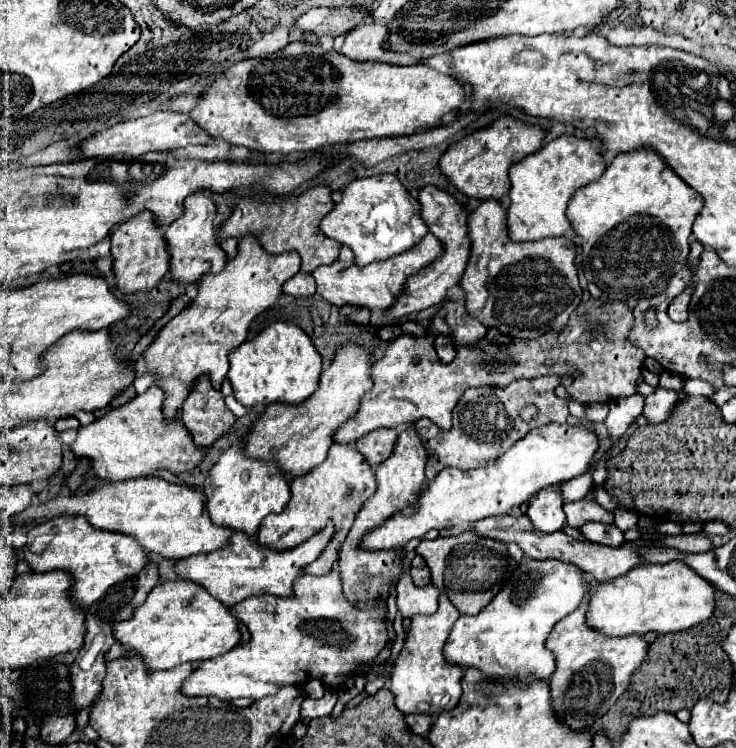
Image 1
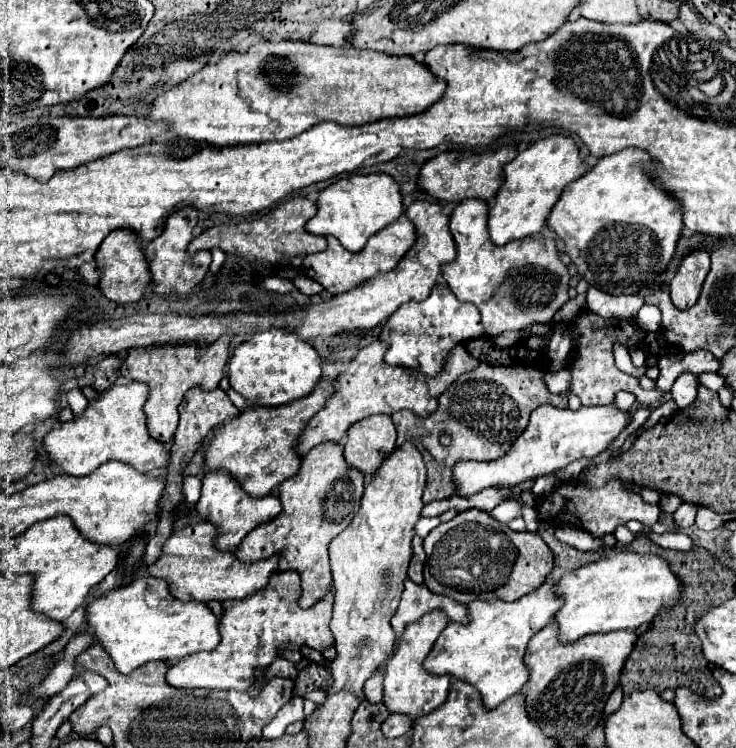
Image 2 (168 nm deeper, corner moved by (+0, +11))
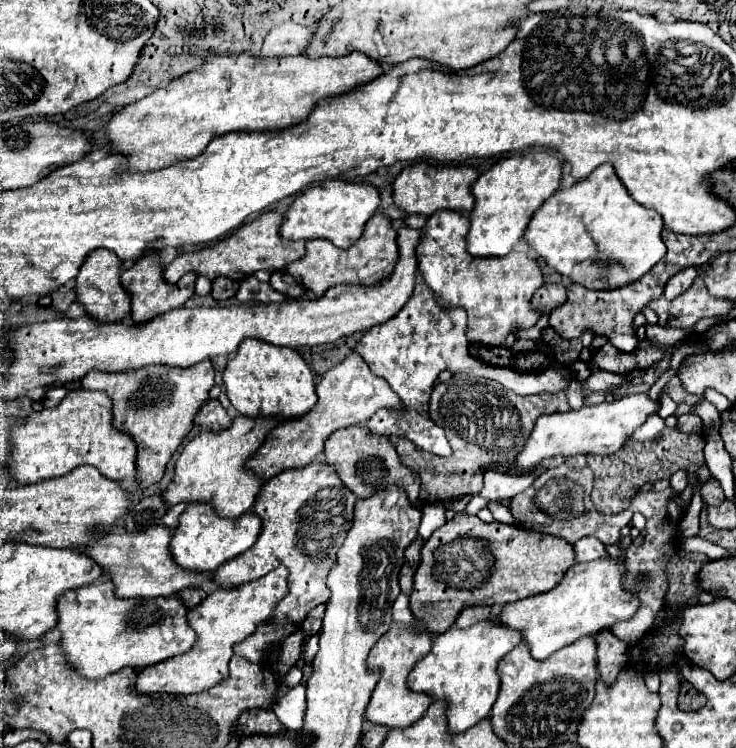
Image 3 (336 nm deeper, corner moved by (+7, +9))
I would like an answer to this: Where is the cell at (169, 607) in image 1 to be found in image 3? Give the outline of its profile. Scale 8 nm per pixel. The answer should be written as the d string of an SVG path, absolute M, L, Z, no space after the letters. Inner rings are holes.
M95 582L77 590L65 592L57 602L61 630L61 644L69 664L73 664L85 678L105 678L125 666L145 668L151 664L159 664L173 656L185 654L197 642L195 630L187 622L187 606L179 598L117 598L113 594L113 582Z

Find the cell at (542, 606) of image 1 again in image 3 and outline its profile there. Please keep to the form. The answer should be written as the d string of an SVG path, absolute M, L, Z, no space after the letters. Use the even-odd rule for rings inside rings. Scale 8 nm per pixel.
M493 618L481 620L465 630L451 626L447 632L441 632L433 638L431 652L413 666L407 684L415 692L425 692L433 698L447 700L449 732L465 732L489 716L501 686L497 678L497 664L517 644L521 644L521 634L501 626L501 622L493 622Z

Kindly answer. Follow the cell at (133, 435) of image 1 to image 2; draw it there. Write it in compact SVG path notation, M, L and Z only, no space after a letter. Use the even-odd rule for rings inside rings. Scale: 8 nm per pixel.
M132 382L132 384L114 384L108 390L100 392L94 400L88 402L86 410L80 416L74 416L68 422L58 424L56 428L52 428L46 438L44 438L44 450L50 458L50 462L54 466L60 468L62 474L68 476L86 476L90 472L94 472L100 464L108 462L108 460L118 460L124 462L132 468L136 468L138 472L152 472L156 468L164 468L168 464L168 450L170 444L162 444L158 440L152 440L146 432L146 416L144 416L144 400L148 398L148 386L140 384L140 382Z

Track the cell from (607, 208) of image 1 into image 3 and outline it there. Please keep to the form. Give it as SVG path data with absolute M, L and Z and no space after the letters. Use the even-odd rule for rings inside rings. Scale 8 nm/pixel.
M605 162L581 182L575 182L571 188L557 190L549 200L545 200L545 204L533 214L525 230L525 238L549 266L571 282L591 290L615 290L639 280L665 256L667 248L661 236L663 226L661 216L635 202L619 182L613 166Z

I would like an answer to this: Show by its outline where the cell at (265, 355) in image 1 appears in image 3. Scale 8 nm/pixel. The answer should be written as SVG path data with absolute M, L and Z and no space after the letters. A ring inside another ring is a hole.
M255 338L241 342L235 358L227 362L223 384L231 404L239 410L239 414L251 418L297 418L311 410L315 404L315 380L305 358L297 350L269 346L269 342L257 342Z

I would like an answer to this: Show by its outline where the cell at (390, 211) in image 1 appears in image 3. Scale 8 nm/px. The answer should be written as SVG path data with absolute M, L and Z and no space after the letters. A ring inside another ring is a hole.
M345 180L321 182L307 188L301 196L295 198L289 212L285 214L285 222L281 224L281 236L287 240L325 238L345 250L361 238L365 224L377 212L379 204L379 190L373 184L357 184Z

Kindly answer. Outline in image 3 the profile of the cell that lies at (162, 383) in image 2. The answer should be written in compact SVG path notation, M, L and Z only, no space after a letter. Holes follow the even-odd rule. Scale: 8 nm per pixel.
M211 360L199 362L189 370L177 370L169 366L143 366L137 370L125 370L119 374L105 374L105 370L91 370L81 386L87 390L105 390L113 400L113 424L133 434L137 444L137 476L141 486L155 484L163 478L165 464L179 448L181 440L193 428L193 416L199 406L209 400L209 390L215 384L215 368Z

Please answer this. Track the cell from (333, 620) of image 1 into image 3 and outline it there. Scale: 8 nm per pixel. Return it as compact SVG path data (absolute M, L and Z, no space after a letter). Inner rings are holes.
M279 566L267 576L247 582L237 590L219 588L213 594L209 594L201 602L201 606L197 606L195 610L189 610L189 624L199 636L197 644L181 656L143 668L137 678L137 690L141 694L153 694L153 692L193 694L193 692L209 690L217 686L217 682L223 682L225 678L229 678L229 660L233 656L233 646L243 642L247 636L251 636L257 630L257 626L269 624L273 620L277 604L289 592L287 586L289 582L285 574L285 566Z

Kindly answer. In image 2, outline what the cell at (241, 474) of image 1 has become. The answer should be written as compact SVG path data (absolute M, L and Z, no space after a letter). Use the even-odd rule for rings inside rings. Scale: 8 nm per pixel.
M216 470L210 474L204 474L202 478L202 494L196 502L194 510L198 516L204 516L206 522L214 524L218 528L218 538L214 542L216 550L220 552L234 552L238 544L244 540L248 532L252 532L256 526L270 522L280 512L280 500L274 494L268 494L260 500L250 500L250 496L232 480L232 476L226 476L224 470Z

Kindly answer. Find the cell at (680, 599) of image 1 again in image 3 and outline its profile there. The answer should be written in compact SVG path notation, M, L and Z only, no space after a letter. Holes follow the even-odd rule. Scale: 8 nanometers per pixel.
M605 556L587 564L573 564L553 590L507 604L499 620L515 630L521 630L523 640L531 646L533 658L545 660L581 636L595 636L601 630L609 630L615 622L629 620L637 614L639 598L637 594L625 590L625 574L625 558Z

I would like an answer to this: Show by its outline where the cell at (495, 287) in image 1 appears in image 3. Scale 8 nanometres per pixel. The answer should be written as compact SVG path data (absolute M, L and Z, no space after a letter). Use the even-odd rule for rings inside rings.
M439 210L429 216L417 246L419 272L445 306L461 306L467 310L469 342L503 346L509 334L529 330L541 318L531 298L543 286L543 272L539 262L523 252L511 252L505 258L473 258L465 250L467 232L469 218L455 210Z

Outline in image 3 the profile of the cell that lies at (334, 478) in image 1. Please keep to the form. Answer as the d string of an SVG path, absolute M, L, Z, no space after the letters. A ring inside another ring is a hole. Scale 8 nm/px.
M313 460L303 468L283 470L281 474L269 478L253 506L253 512L263 520L257 542L245 554L239 554L237 558L225 562L221 570L215 570L215 584L227 590L237 588L285 564L289 568L289 594L277 605L273 620L261 626L271 626L277 635L279 628L286 624L293 624L289 626L291 632L299 630L309 610L325 604L329 598L325 576L353 522L355 502L357 496L341 482L341 478L337 478L337 472L325 460Z

